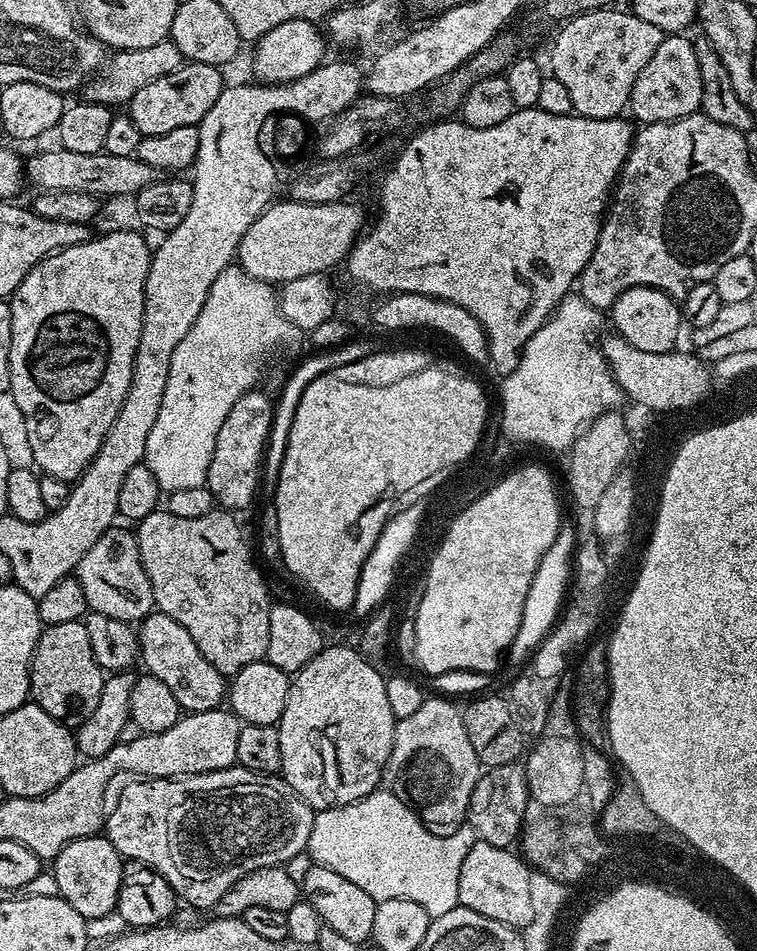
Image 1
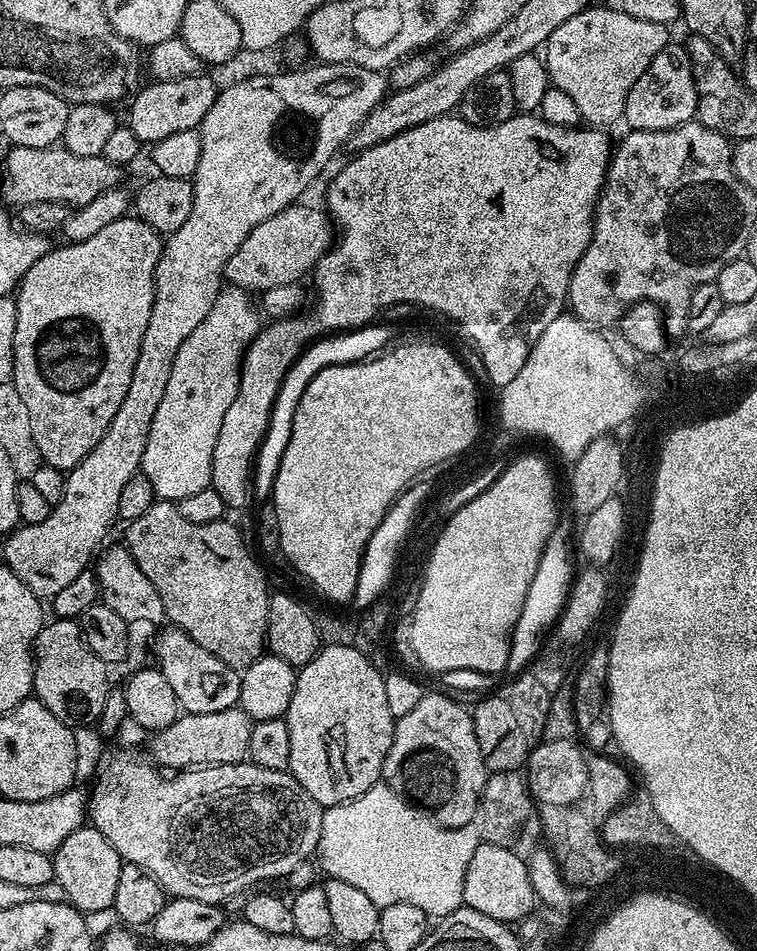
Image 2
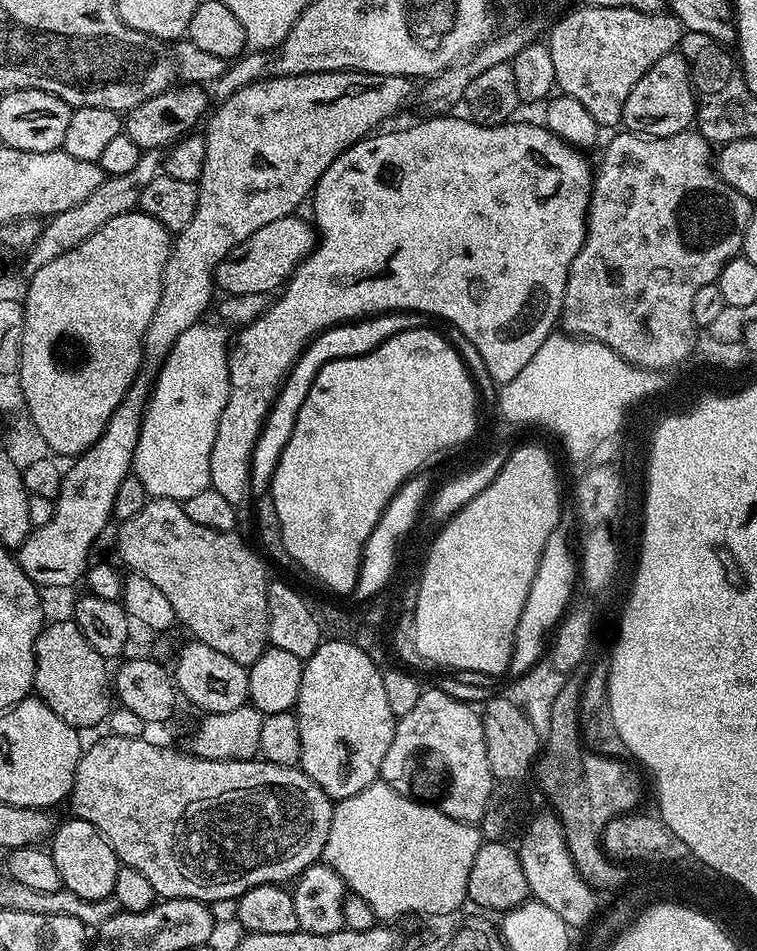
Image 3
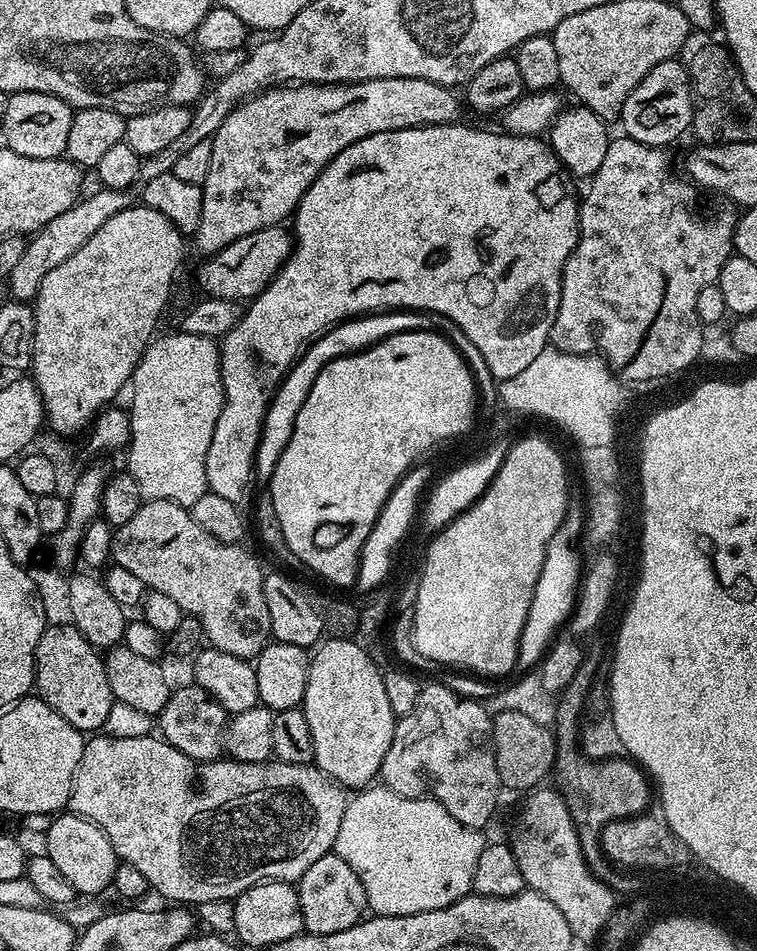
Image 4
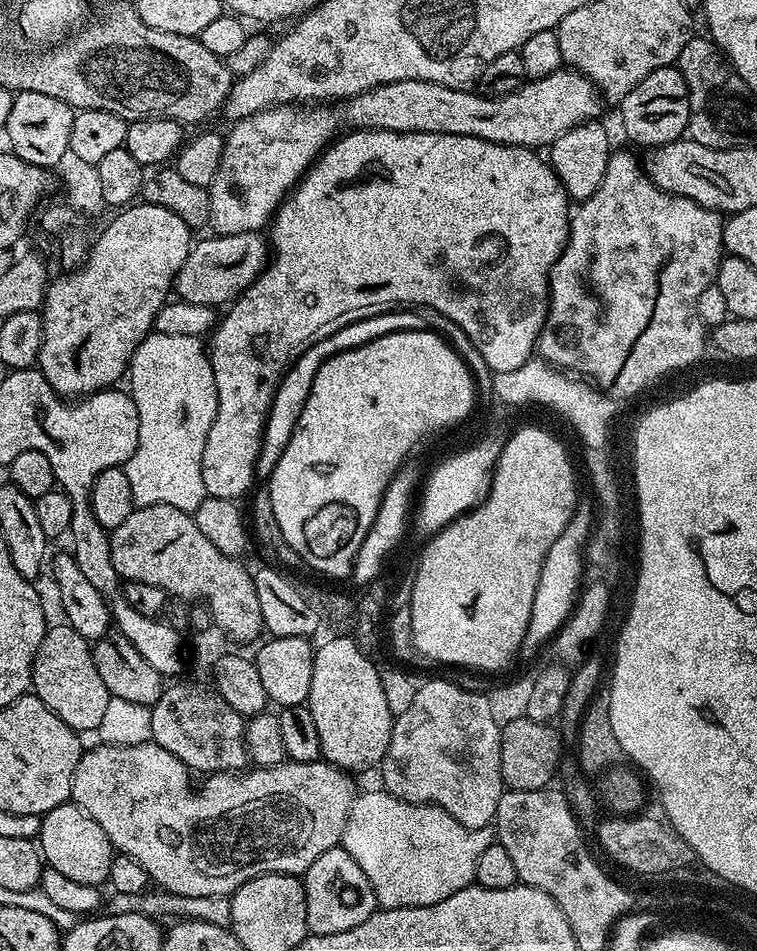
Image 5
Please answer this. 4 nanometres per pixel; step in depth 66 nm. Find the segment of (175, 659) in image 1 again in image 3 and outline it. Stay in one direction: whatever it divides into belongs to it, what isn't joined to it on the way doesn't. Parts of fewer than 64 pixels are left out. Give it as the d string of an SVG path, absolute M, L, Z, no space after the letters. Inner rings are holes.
M192 638L189 641L189 644L181 646L176 656L174 683L179 695L201 708L204 714L238 710L243 704L249 703L248 668L234 662L234 658L226 658L226 654L218 654L218 650L206 646L201 640Z

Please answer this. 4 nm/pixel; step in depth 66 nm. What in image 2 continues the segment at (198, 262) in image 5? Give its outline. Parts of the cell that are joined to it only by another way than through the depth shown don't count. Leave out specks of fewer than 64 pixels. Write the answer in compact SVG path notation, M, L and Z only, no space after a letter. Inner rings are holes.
M304 203L290 205L246 234L246 242L230 254L230 262L224 267L224 279L229 285L242 288L249 294L259 294L270 290L270 286L303 281L303 276L315 269L334 243L334 224L323 207L311 208Z

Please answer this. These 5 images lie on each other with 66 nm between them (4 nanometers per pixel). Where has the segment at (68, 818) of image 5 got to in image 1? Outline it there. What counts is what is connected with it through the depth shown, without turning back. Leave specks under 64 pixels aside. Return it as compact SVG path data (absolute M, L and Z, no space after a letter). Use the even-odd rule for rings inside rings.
M97 834L72 840L60 849L51 861L50 874L57 880L59 896L70 902L70 906L74 906L74 910L88 921L116 911L124 865L120 851L108 841L107 835Z

